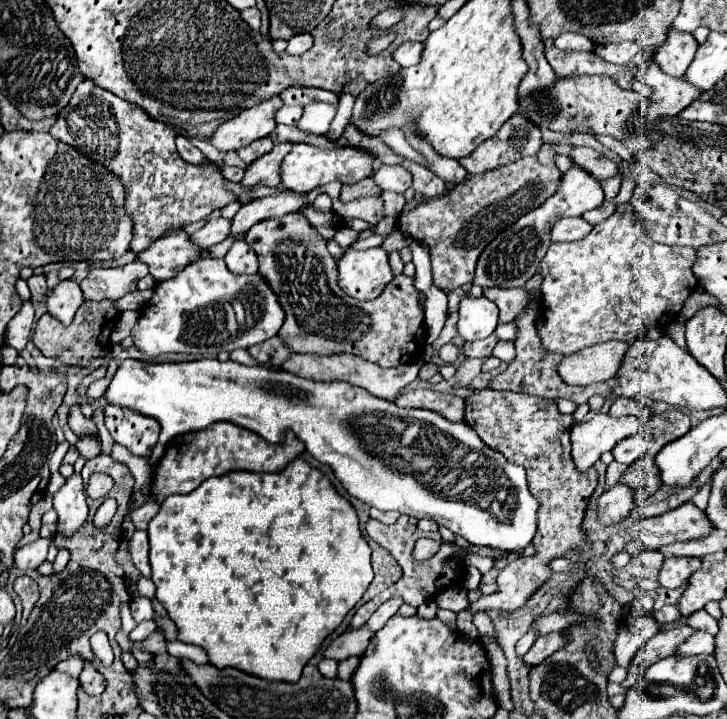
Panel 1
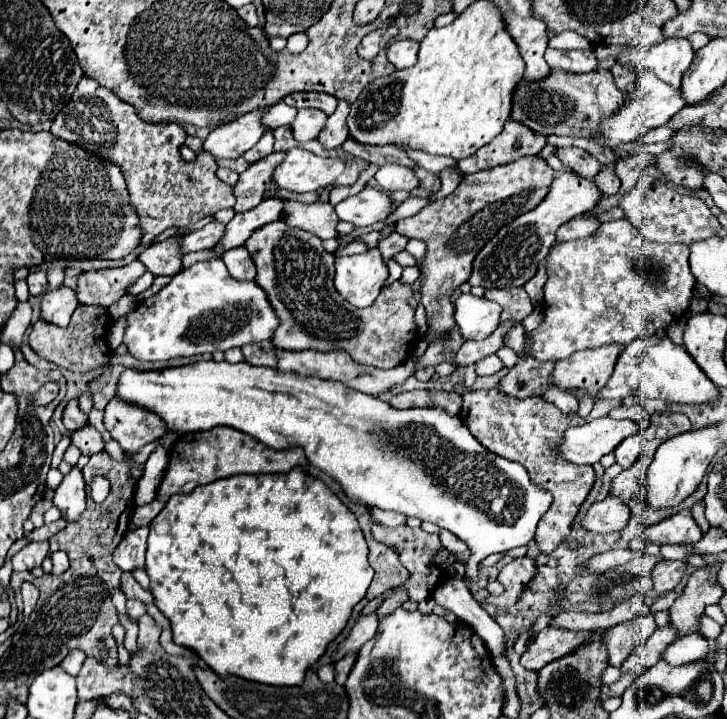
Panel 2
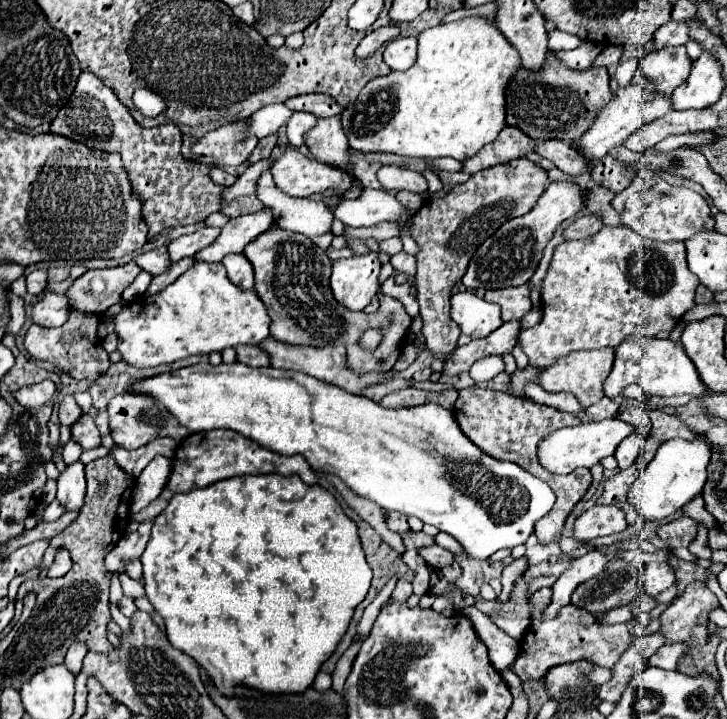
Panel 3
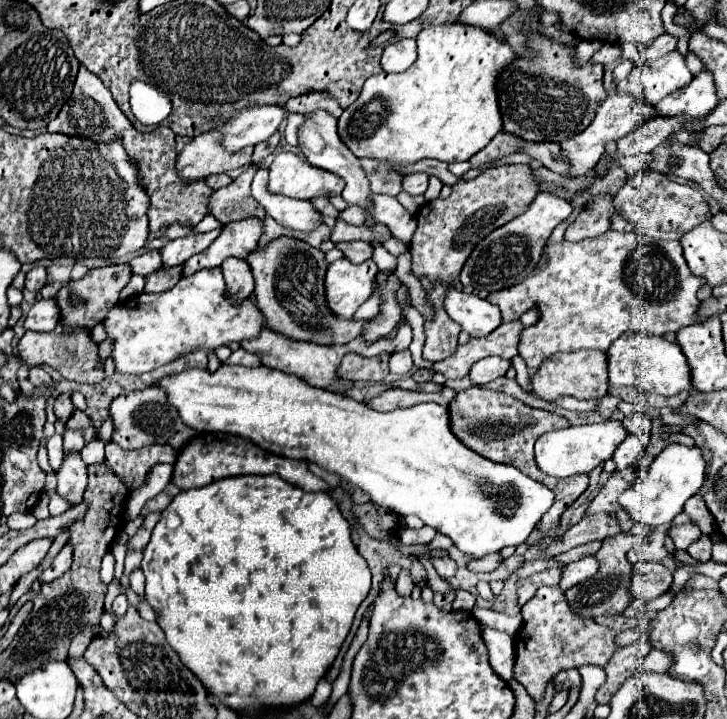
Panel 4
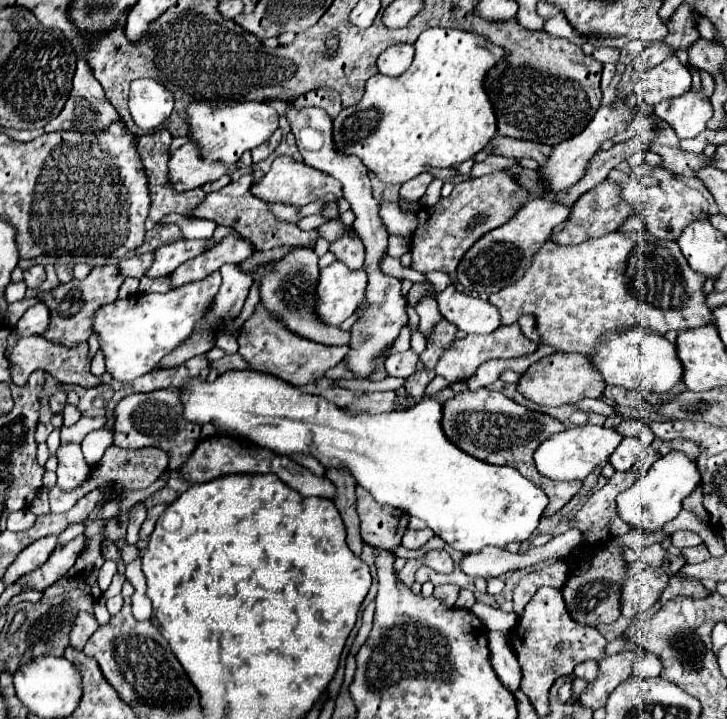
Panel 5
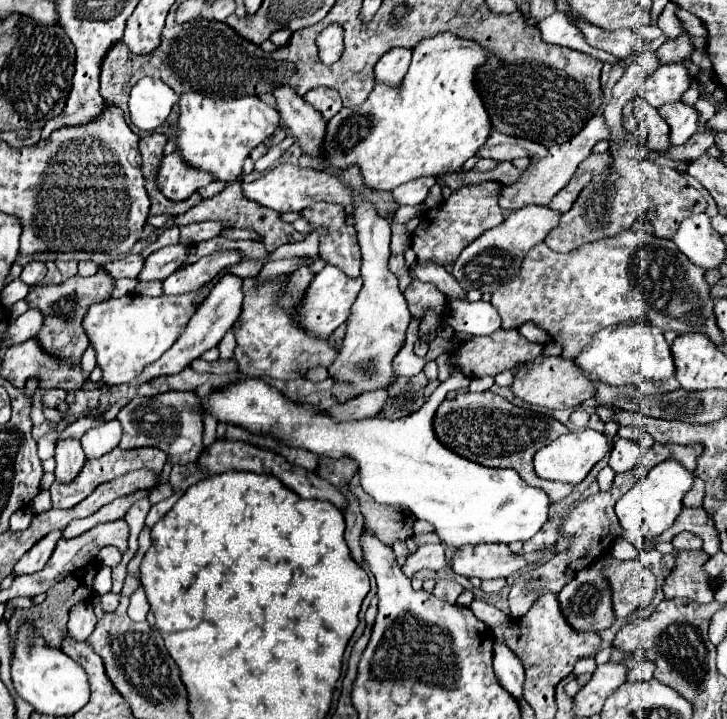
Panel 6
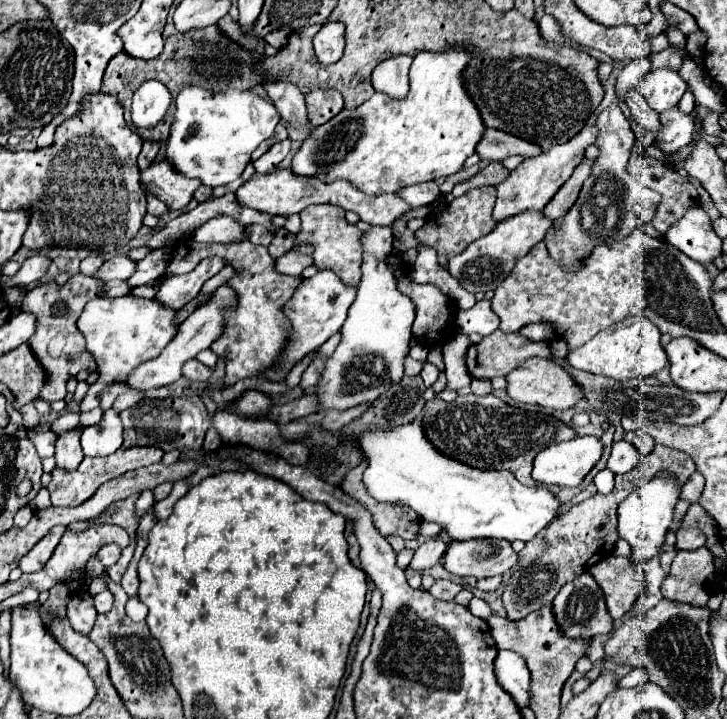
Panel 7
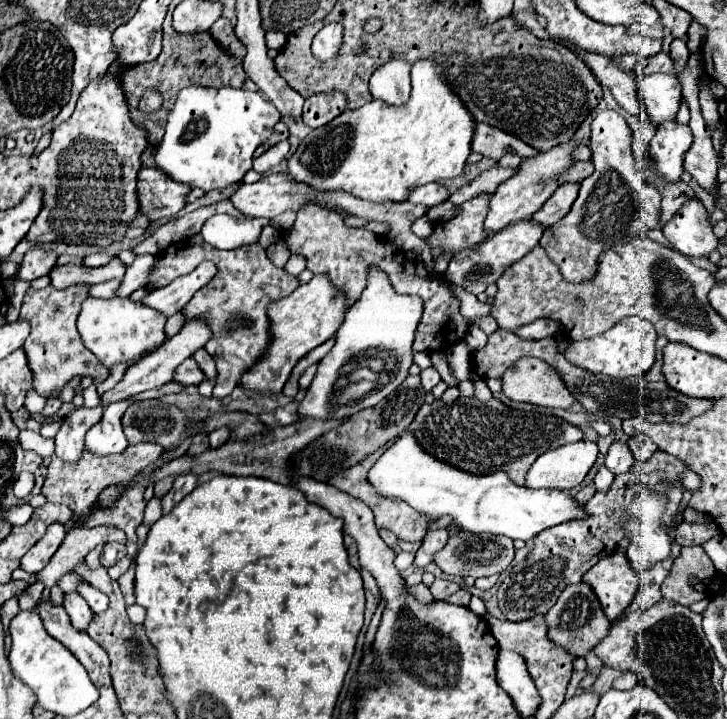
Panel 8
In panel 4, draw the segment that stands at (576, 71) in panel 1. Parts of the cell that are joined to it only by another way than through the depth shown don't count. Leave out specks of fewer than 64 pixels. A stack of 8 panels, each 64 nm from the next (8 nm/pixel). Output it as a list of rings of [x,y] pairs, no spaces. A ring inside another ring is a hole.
[[[582,40],[580,44],[576,44],[576,62],[578,62],[578,64],[588,62],[588,60],[592,58],[592,54],[600,50],[600,46],[602,46],[602,44],[596,42],[596,40]]]

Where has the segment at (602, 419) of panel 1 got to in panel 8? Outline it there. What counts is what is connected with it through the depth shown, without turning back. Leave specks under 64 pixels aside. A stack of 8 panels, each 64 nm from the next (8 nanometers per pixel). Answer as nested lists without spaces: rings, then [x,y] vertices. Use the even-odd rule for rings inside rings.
[[[588,440],[544,452],[528,470],[524,486],[568,490],[578,486],[596,462],[598,446]]]

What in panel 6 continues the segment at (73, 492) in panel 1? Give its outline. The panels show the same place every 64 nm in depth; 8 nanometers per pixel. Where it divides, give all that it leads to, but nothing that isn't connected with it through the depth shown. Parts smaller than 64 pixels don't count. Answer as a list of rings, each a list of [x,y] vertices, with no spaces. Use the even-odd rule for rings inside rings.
[[[66,438],[66,440],[58,440],[56,444],[56,478],[58,480],[72,480],[72,476],[76,476],[76,472],[80,472],[80,468],[86,462],[84,450],[80,448],[80,440],[76,438]]]

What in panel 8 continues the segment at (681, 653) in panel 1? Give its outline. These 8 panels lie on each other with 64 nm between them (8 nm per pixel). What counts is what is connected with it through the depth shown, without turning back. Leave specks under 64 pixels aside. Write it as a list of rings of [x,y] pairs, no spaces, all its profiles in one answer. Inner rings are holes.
[[[626,672],[626,674],[622,674],[620,678],[616,678],[612,682],[612,688],[616,688],[616,690],[630,690],[636,684],[638,684],[638,676],[634,672]]]

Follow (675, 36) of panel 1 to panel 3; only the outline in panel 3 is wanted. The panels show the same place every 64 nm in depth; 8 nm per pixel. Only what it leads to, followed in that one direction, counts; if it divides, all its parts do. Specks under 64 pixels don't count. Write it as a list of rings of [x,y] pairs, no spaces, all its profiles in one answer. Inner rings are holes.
[[[666,48],[660,52],[648,52],[640,64],[642,78],[656,86],[656,96],[668,96],[674,88],[684,84],[690,76],[690,60],[686,48]]]

